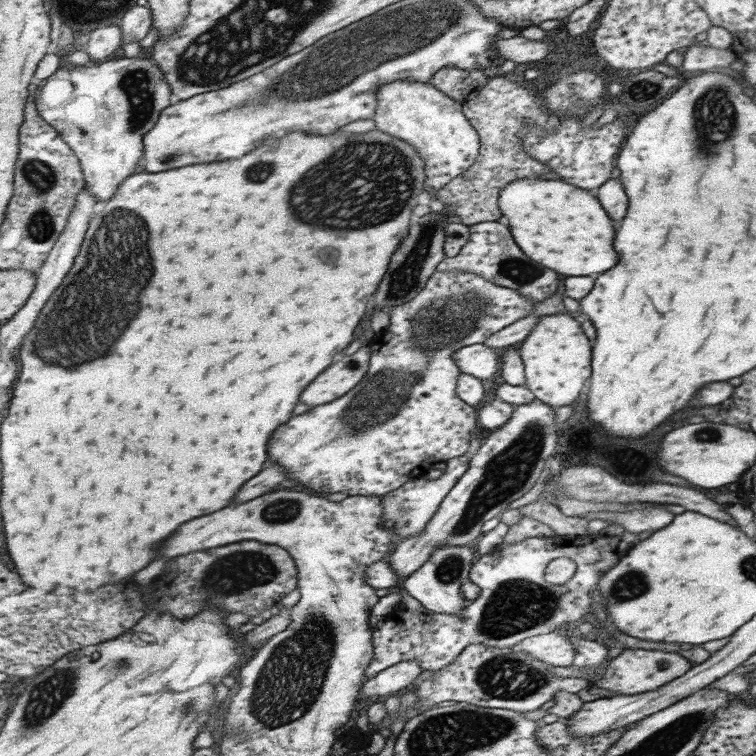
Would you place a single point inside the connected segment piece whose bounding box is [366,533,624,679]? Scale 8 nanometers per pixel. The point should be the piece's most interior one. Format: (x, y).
(516, 603)

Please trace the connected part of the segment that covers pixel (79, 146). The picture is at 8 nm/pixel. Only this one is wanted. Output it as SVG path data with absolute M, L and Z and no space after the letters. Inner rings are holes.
M121 57L95 65L74 66L68 63L39 86L36 97L38 111L54 126L82 163L87 190L97 201L108 202L119 186L141 169L145 156L145 138L158 124L163 110L175 101L172 89L156 60L145 57Z

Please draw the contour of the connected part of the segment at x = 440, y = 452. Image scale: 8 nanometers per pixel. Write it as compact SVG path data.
M491 281L487 284L491 284L491 298L473 290L461 296L437 299L423 308L413 322L399 310L401 305L389 311L388 329L378 333L369 343L371 362L367 376L345 396L313 407L283 426L271 444L271 463L285 467L289 471L289 479L315 491L383 497L413 478L425 477L435 464L463 456L471 448L471 440L475 436L482 437L482 426L478 408L467 404L459 396L457 382L463 372L454 354L461 348L485 343L506 326L529 316L535 308L535 301L518 290Z

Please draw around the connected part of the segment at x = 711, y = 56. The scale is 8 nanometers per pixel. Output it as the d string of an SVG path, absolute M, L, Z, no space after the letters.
M695 43L683 50L682 63L677 71L701 73L717 67L727 68L736 59L732 48L718 49Z

